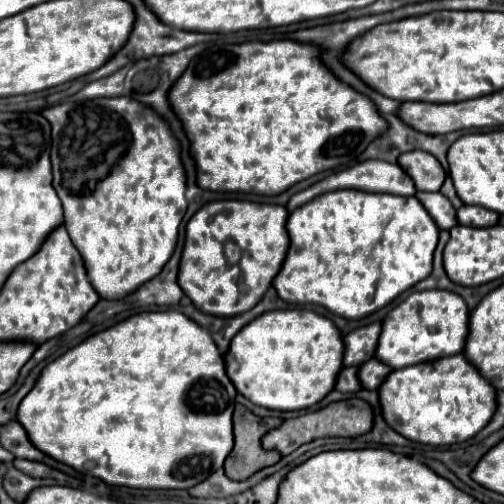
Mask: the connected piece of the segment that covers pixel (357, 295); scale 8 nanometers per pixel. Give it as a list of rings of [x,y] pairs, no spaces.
[[[356,189],[318,195],[290,213],[286,229],[290,247],[280,273],[272,283],[278,297],[286,303],[316,303],[344,319],[362,319],[426,279],[432,273],[432,255],[438,243],[438,227],[416,197],[364,193]]]

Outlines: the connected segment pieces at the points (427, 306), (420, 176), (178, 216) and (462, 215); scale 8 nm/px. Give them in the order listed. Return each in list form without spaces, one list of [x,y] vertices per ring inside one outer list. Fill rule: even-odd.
[[[414,291],[386,315],[376,349],[376,359],[390,365],[392,369],[402,369],[462,353],[468,337],[468,315],[470,313],[466,301],[452,291]]]
[[[408,151],[398,157],[398,165],[410,175],[418,191],[440,191],[446,179],[438,159],[426,151]]]
[[[112,97],[112,99],[88,99],[88,101],[66,101],[54,107],[48,107],[42,111],[42,115],[50,121],[52,125],[52,167],[54,167],[54,189],[62,201],[64,207],[64,227],[72,239],[72,243],[78,247],[82,259],[84,259],[84,267],[88,271],[88,277],[92,279],[92,287],[96,287],[100,299],[122,299],[124,295],[130,295],[132,291],[136,291],[136,287],[140,287],[142,283],[146,283],[148,279],[152,279],[170,259],[174,245],[176,245],[176,237],[178,237],[178,225],[186,213],[186,175],[184,175],[184,167],[180,163],[180,147],[178,141],[172,137],[170,127],[148,107],[144,107],[142,103],[128,99],[128,97]]]
[[[462,205],[456,211],[458,223],[466,227],[492,227],[498,223],[498,213],[488,211],[486,207],[476,207],[476,205]]]

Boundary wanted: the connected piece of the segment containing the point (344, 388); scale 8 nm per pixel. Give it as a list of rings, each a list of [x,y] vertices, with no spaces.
[[[344,367],[340,377],[338,377],[336,389],[342,391],[342,393],[356,393],[356,391],[360,391],[362,383],[358,379],[358,367]]]

